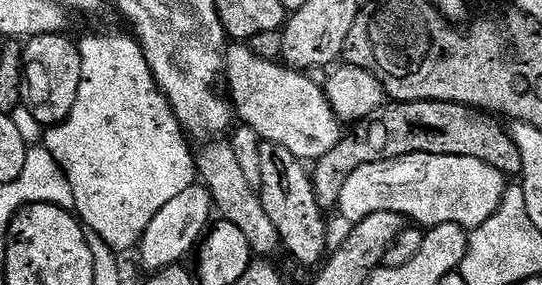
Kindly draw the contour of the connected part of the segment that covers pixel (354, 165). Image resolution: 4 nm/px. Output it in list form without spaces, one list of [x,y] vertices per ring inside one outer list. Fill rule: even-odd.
[[[387,102],[369,122],[362,121],[353,128],[351,133],[343,134],[342,140],[324,157],[320,157],[312,167],[314,192],[316,201],[324,209],[337,208],[340,201],[340,189],[344,189],[344,181],[360,169],[360,165],[368,165],[385,159],[395,159],[401,155],[412,153],[428,153],[429,155],[451,155],[452,157],[476,157],[476,161],[484,161],[484,165],[492,165],[501,175],[518,177],[522,174],[520,149],[516,149],[516,141],[508,134],[505,126],[501,127],[497,118],[483,113],[463,103],[395,103]]]

